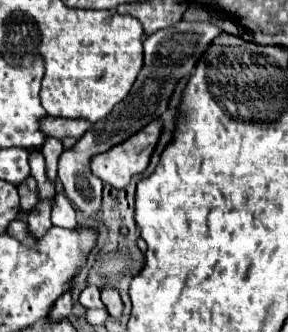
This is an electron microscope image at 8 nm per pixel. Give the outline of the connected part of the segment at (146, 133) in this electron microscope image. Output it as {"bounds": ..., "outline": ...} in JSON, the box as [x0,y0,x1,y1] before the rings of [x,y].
{"bounds":[90,121,160,189],"outline":[[[152,121],[116,147],[94,155],[90,159],[90,171],[114,189],[124,189],[132,175],[142,173],[148,167],[150,155],[160,137],[160,129],[160,121]]]}

